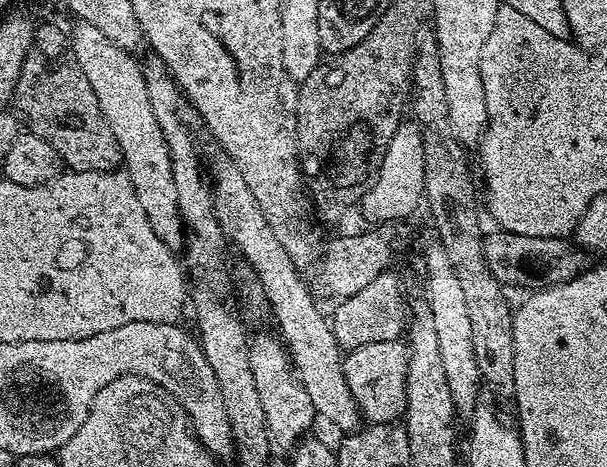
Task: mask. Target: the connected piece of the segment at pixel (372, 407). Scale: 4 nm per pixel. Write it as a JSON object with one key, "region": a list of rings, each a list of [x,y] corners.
{"region":[[[402,340],[369,343],[342,358],[352,397],[371,423],[395,423],[407,411],[407,346]]]}

